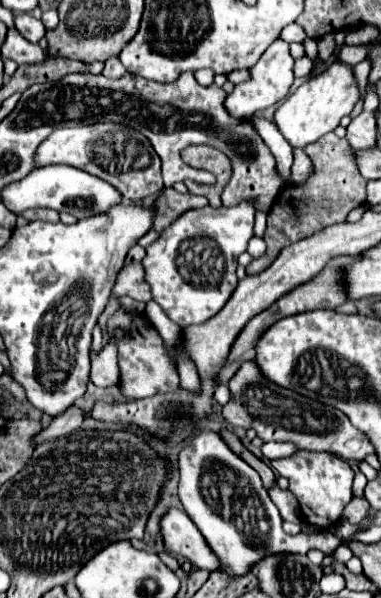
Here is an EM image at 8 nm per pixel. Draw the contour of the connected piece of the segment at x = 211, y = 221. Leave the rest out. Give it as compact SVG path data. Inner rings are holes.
M240 202L234 208L204 206L198 210L188 210L180 214L168 228L164 228L160 236L146 248L146 256L142 260L142 268L146 272L144 280L150 286L152 300L160 304L160 308L166 312L166 316L172 322L176 322L182 328L190 324L202 324L224 308L224 304L228 302L228 298L232 296L238 284L236 260L246 250L248 240L254 236L252 232L254 214L256 214L256 208L252 206L252 202Z

